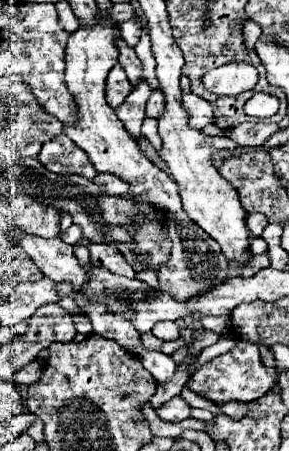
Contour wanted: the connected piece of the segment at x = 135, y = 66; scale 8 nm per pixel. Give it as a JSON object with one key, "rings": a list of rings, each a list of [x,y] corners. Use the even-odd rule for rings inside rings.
{"rings":[[[119,32],[115,34],[115,46],[119,50],[119,64],[121,64],[121,68],[125,70],[131,86],[137,86],[141,82],[141,60],[137,58],[135,50],[123,42]]]}

